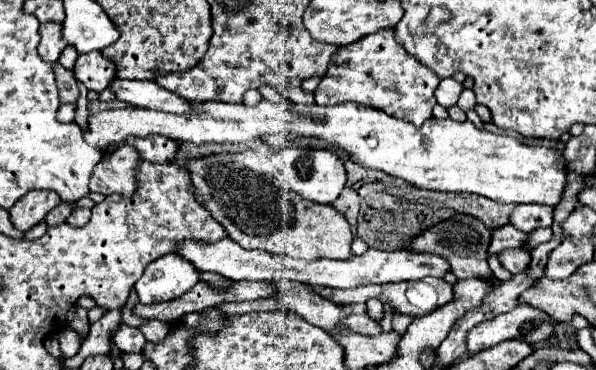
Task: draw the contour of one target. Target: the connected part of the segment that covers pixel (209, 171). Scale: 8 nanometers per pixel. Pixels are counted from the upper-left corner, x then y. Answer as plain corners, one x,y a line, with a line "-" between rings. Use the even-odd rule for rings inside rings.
241,151
241,153
213,153
203,159
189,159
185,169
191,175
193,195
203,205
211,217
227,231
227,235
239,243
243,249
263,249
267,253
289,255
295,259
315,261
319,257
333,257
333,259
347,259
351,257
351,229
347,219
335,211
333,205
311,203
301,199
293,191
281,191
273,179
265,179
259,169
259,155
257,151

